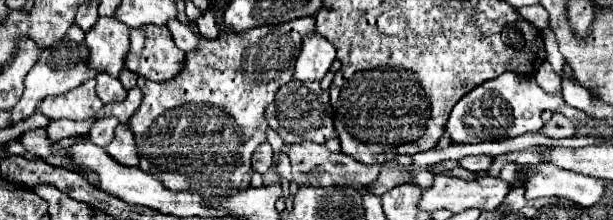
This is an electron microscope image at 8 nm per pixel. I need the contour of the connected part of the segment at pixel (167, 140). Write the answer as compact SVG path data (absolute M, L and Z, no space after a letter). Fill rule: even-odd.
M298 18L278 26L250 28L240 34L220 32L218 40L202 38L200 50L186 54L184 68L176 78L166 82L146 82L142 88L144 100L128 124L136 136L140 170L154 172L172 192L200 192L198 186L210 184L210 190L200 192L204 198L214 198L216 192L222 190L214 184L240 184L240 190L248 190L254 170L250 160L242 162L242 156L252 156L252 152L266 142L268 122L264 110L272 104L278 88L292 82L294 62L298 50L302 50L302 38L314 32L314 22L314 18Z

